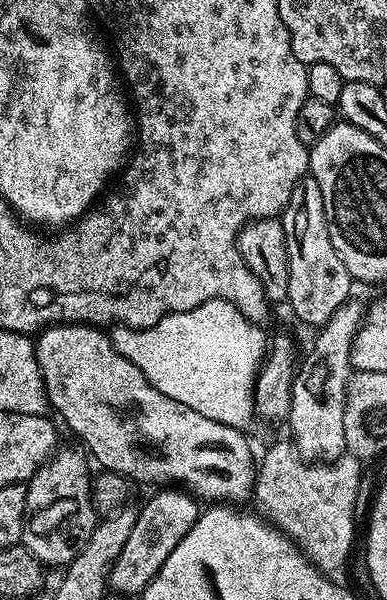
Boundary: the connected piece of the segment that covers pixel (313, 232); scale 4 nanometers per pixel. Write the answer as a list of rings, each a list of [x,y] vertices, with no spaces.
[[[310,176],[303,178],[293,188],[281,221],[287,237],[289,256],[289,292],[286,305],[307,326],[322,328],[327,321],[352,297],[353,279],[345,268],[333,240],[329,240],[329,228],[325,216],[325,200],[321,196],[321,184]]]

